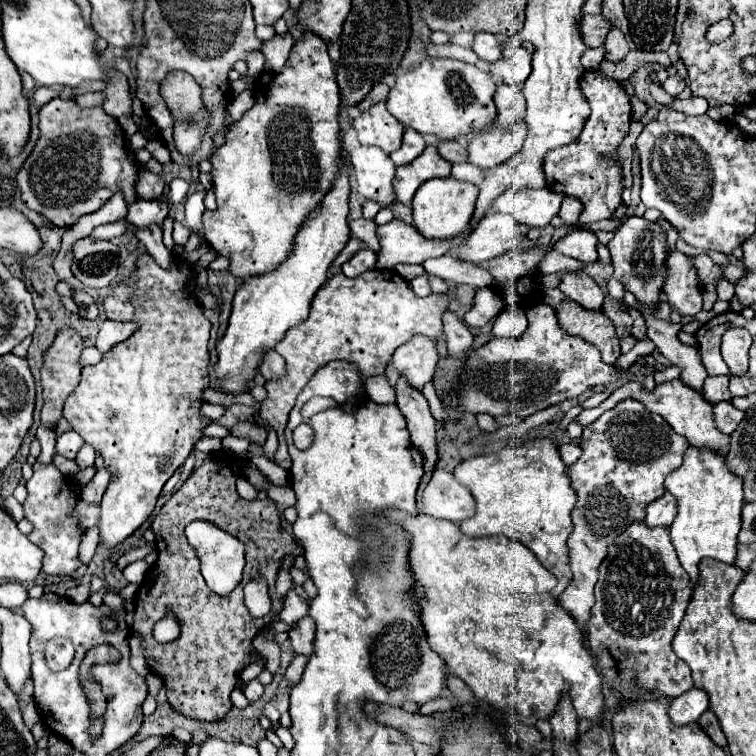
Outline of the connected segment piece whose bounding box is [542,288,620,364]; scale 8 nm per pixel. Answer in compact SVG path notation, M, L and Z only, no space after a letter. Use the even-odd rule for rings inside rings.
M556 288L542 292L544 304L552 306L558 316L558 326L568 332L570 336L580 336L586 342L594 344L602 360L606 364L614 364L620 356L620 340L614 332L614 324L602 311L590 311L580 304L574 304L574 300L562 296Z

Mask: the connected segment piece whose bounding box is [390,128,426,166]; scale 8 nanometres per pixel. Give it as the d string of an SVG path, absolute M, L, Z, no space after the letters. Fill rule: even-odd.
M404 128L404 136L402 136L402 146L400 150L392 152L390 158L396 166L402 166L402 164L410 164L414 158L418 158L426 148L426 142L424 138L416 132L416 130L410 130L410 128Z

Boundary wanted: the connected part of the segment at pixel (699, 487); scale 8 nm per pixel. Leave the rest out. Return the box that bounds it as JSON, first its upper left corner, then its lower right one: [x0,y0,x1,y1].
[664,446,742,586]

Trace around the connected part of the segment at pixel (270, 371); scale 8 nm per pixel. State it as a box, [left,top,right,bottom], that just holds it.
[260,350,284,380]

